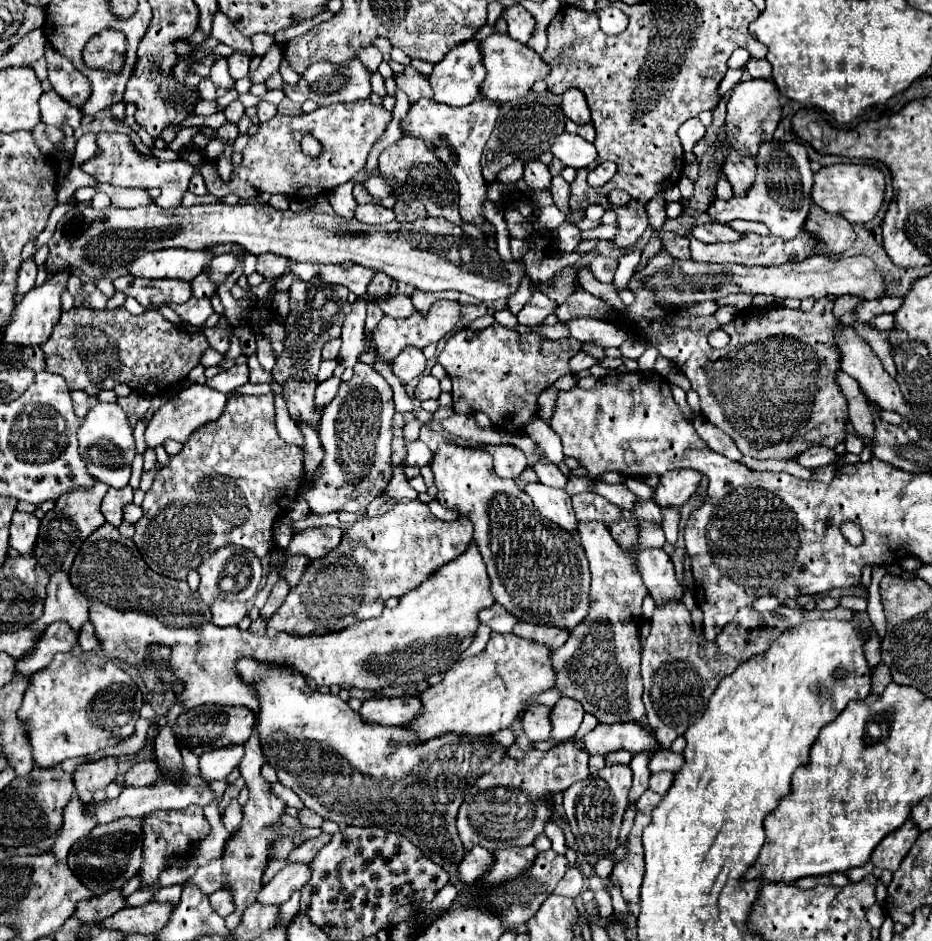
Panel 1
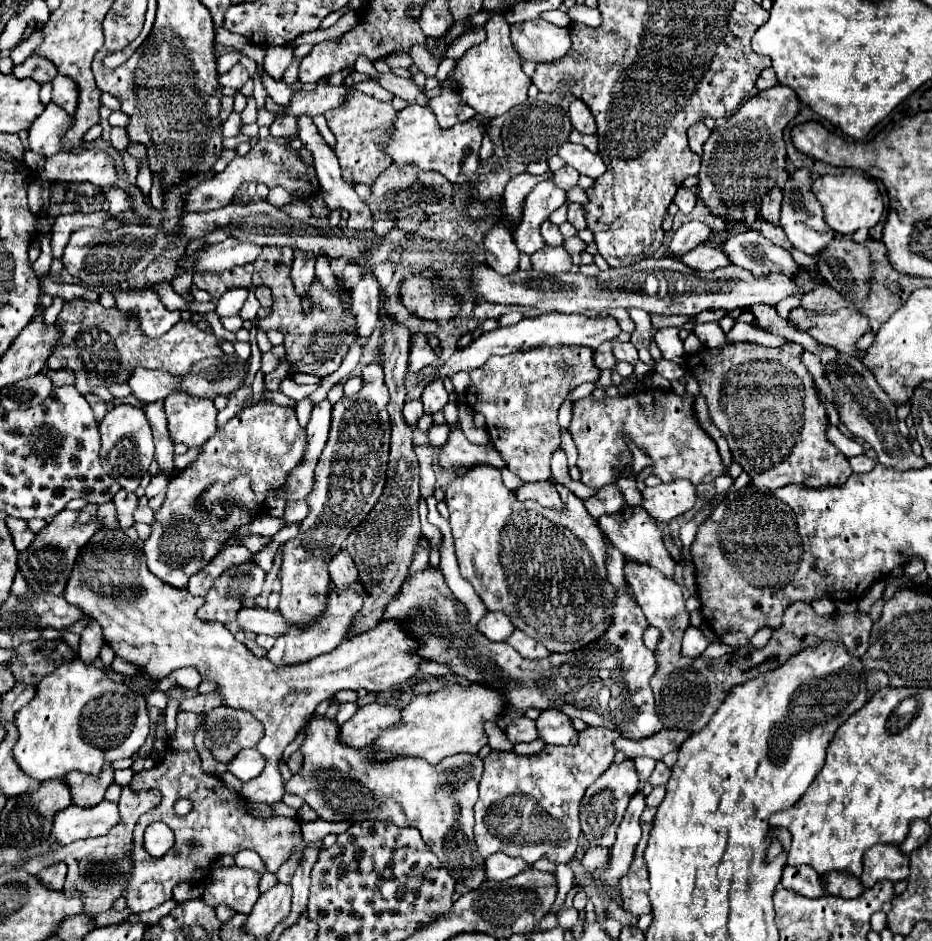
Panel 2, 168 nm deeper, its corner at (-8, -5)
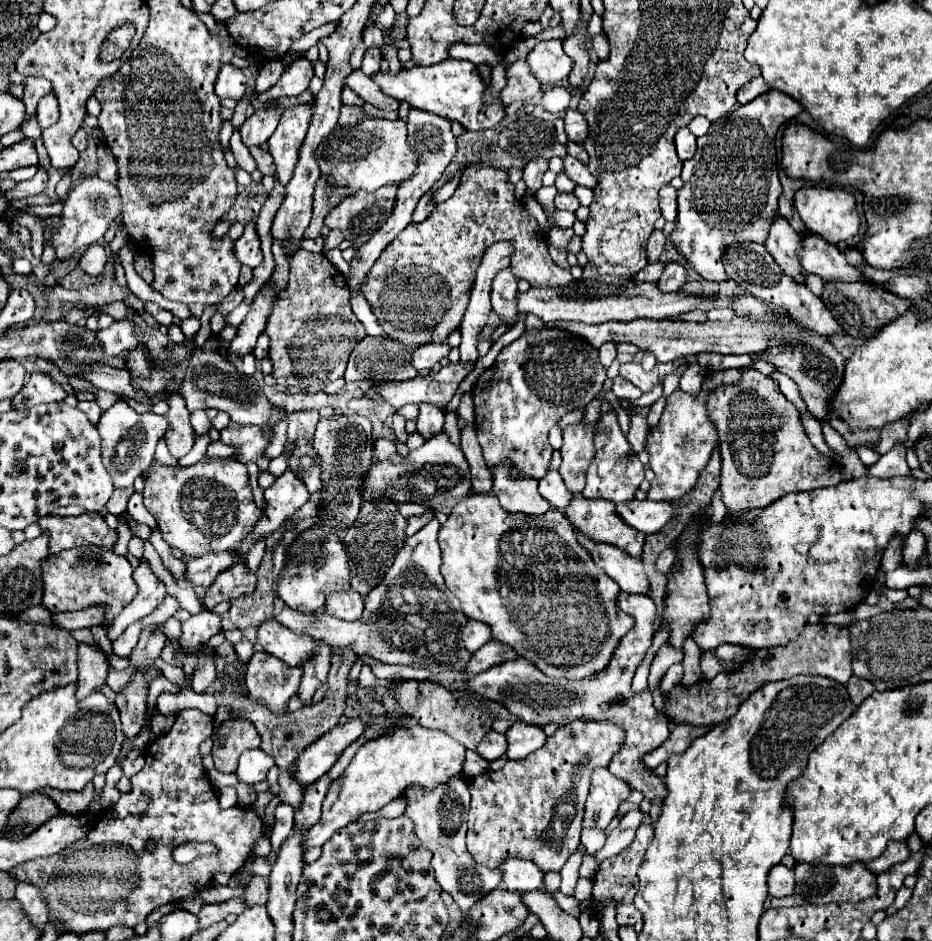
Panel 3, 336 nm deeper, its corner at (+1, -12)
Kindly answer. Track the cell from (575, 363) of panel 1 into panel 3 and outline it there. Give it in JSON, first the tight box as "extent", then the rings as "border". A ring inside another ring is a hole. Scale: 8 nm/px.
{"extent":[599,343,617,369],"border":[[[607,343],[607,345],[601,345],[601,347],[599,347],[599,359],[601,359],[601,365],[603,365],[605,369],[613,363],[615,355],[617,355],[615,343]]]}

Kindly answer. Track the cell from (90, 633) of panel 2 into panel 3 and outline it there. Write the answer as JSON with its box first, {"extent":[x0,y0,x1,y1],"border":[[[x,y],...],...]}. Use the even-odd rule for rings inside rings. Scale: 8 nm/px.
{"extent":[77,643,107,701],"border":[[[79,643],[79,689],[77,699],[83,701],[93,691],[99,691],[107,679],[107,657],[89,643]]]}

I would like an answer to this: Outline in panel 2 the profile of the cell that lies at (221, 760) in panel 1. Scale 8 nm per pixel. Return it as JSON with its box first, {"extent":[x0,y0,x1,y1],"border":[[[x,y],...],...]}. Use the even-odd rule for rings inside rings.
{"extent":[228,748,266,782],"border":[[[248,748],[248,750],[240,750],[240,754],[228,764],[228,770],[240,778],[242,782],[256,778],[266,766],[266,758],[256,750],[256,748]]]}

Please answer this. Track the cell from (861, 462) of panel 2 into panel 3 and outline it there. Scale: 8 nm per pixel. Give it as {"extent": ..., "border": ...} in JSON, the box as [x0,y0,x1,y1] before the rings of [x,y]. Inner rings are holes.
{"extent":[867,445,909,479],"border":[[[895,445],[891,451],[881,455],[875,465],[867,467],[867,475],[881,477],[881,479],[895,477],[895,475],[909,475],[909,465],[905,461],[905,447]]]}

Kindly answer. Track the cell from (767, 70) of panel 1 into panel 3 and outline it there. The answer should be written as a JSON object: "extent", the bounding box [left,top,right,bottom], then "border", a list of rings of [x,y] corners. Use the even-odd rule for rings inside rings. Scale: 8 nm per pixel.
{"extent":[737,77,769,105],"border":[[[757,77],[757,79],[751,79],[743,89],[739,89],[739,97],[737,97],[737,101],[743,105],[743,103],[749,103],[749,101],[753,101],[755,97],[759,97],[761,93],[767,93],[769,91],[769,87],[765,85],[765,81],[763,81],[763,77]]]}

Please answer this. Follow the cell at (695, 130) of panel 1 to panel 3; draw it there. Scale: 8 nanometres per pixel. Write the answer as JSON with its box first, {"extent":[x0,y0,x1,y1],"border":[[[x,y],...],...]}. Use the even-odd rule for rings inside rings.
{"extent":[675,127,697,161],"border":[[[687,127],[679,129],[679,133],[675,135],[675,149],[677,149],[679,159],[683,159],[683,161],[685,159],[691,159],[695,155],[695,149],[697,149],[695,135]]]}

